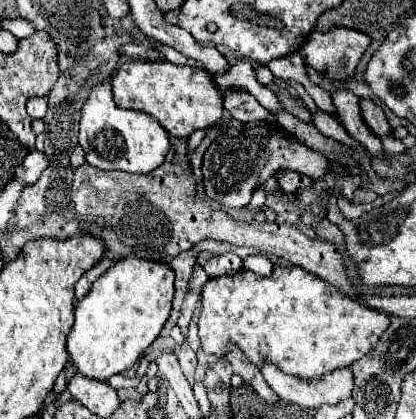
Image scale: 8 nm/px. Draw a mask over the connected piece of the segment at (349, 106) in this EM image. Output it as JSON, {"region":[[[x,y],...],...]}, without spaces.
{"region":[[[336,90],[332,94],[332,102],[334,106],[338,108],[338,118],[342,120],[346,132],[362,142],[366,146],[366,150],[378,158],[378,156],[384,156],[384,148],[382,148],[382,142],[368,130],[368,126],[362,122],[362,116],[360,116],[360,108],[358,108],[358,98],[348,92],[348,90]]]}

